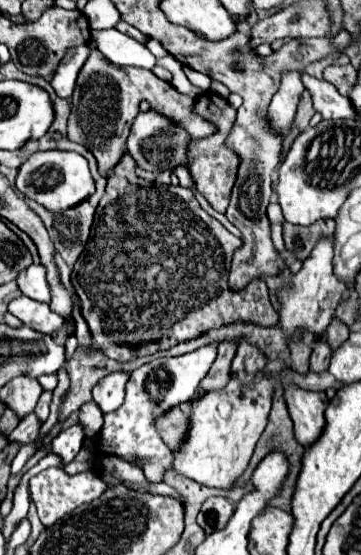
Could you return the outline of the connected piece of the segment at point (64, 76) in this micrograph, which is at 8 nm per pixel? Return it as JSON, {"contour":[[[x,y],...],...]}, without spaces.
{"contour":[[[87,45],[69,49],[69,53],[65,55],[65,59],[59,63],[59,67],[57,67],[57,71],[55,71],[53,79],[51,79],[51,87],[53,87],[53,91],[59,97],[63,97],[63,99],[69,99],[71,97],[73,87],[75,87],[75,79],[77,79],[77,73],[83,67],[83,63],[87,61],[89,51],[91,49]]]}

